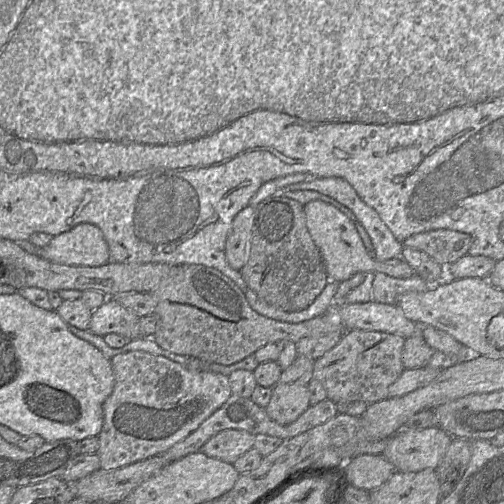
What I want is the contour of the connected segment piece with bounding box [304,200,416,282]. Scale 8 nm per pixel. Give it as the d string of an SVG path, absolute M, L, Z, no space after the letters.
M319 200L304 206L307 229L318 247L330 281L342 282L356 273L383 273L395 278L410 278L415 270L402 258L393 258L384 262L377 261L366 250L351 220L335 206Z

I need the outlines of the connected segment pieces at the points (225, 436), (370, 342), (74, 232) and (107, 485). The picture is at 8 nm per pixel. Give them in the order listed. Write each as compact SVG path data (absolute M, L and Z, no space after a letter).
M226 429L210 438L201 451L208 457L233 464L240 456L254 448L255 435L244 430Z
M346 331L339 343L314 364L313 379L324 386L327 398L336 404L363 401L368 405L388 398L388 388L403 373L405 338L378 331Z
M81 223L71 230L54 236L49 244L38 248L37 255L47 261L68 266L99 267L110 262L108 244L102 231L91 223Z
M156 455L117 469L93 471L71 484L75 497L87 502L122 502L136 487L168 464L163 455Z

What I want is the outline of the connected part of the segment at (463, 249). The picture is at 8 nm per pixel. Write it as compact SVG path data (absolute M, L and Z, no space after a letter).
M446 229L414 234L402 243L404 247L426 253L445 268L467 255L471 244L472 237L469 234Z

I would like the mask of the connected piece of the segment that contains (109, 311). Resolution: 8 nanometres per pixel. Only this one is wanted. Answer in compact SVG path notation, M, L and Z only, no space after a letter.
M107 298L104 304L92 312L89 331L101 337L115 333L134 340L141 337L140 318L115 299Z

